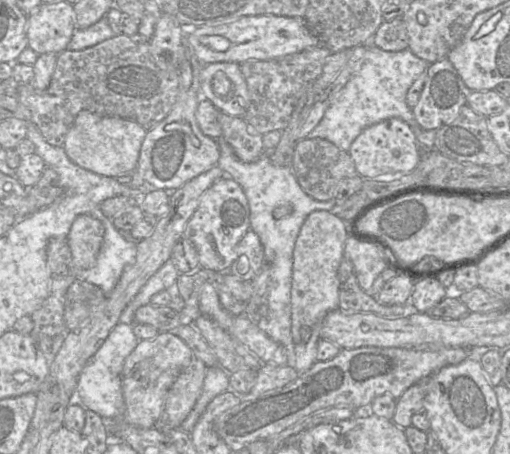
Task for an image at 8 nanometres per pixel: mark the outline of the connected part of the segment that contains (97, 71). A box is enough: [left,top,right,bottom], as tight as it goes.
[18,35,179,147]

